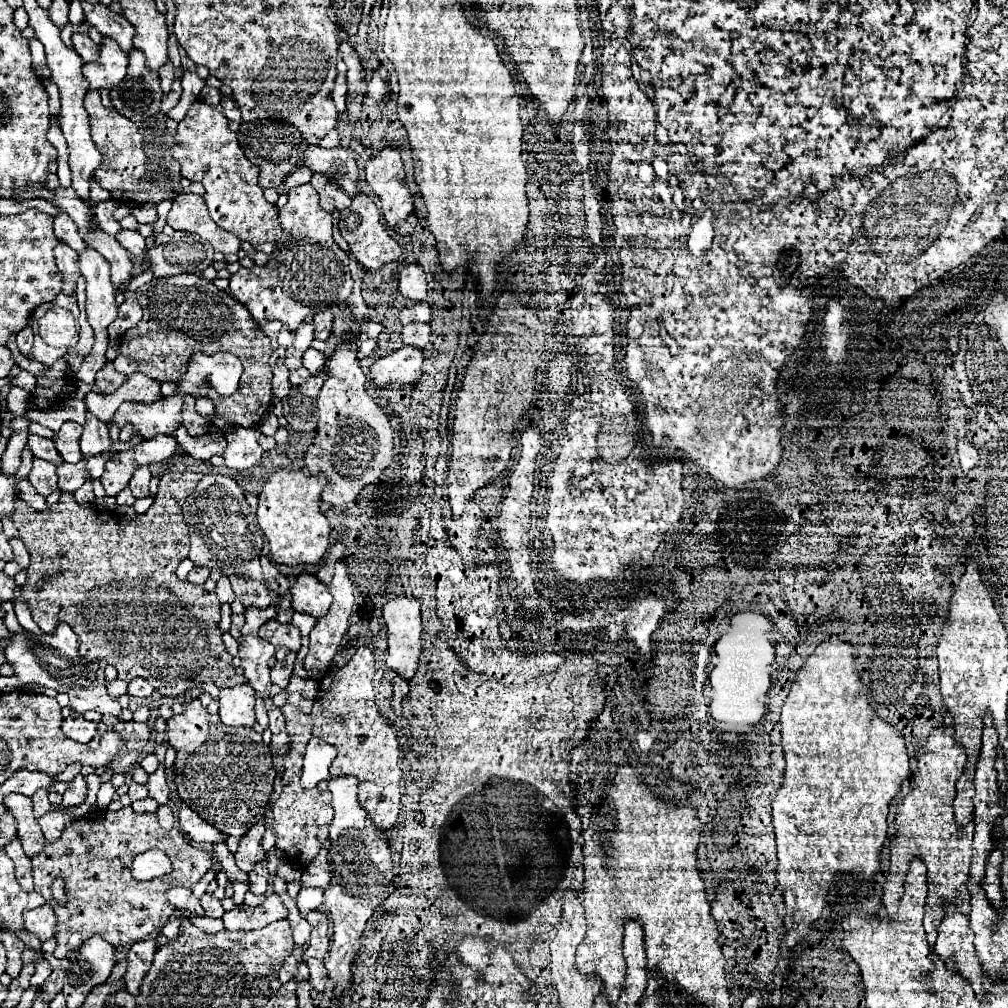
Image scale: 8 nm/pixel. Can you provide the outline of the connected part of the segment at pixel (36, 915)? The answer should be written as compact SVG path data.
M48 904L24 914L24 928L34 932L36 936L54 936L58 930L56 924L56 916Z

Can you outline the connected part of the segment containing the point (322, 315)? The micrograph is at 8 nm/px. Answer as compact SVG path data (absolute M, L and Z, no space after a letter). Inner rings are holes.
M330 310L314 314L314 336L318 340L328 340L330 328L332 328L332 312Z

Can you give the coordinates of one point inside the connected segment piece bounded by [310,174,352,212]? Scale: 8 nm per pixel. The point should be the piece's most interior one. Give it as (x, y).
(331, 198)

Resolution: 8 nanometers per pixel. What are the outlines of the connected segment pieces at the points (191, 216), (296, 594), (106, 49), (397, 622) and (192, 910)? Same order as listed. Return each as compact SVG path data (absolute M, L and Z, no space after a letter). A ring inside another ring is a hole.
M196 194L176 196L172 202L172 210L166 218L166 224L172 226L174 230L186 230L202 236L206 242L212 244L216 252L230 254L240 250L240 240L212 222L206 204L202 202L202 196Z
M300 574L290 594L292 594L292 608L296 612L306 612L314 618L324 616L332 604L332 594L328 586L322 584L312 574Z
M104 36L98 58L94 62L86 62L82 66L82 74L92 90L110 90L110 86L116 86L126 76L126 62L128 54L112 38Z
M394 598L384 606L384 620L388 626L386 664L404 680L412 680L422 652L420 634L420 602L416 598Z
M182 886L170 888L170 890L166 892L166 896L168 896L168 900L170 900L178 910L182 910L184 914L204 916L204 908L200 906L200 898L196 898L190 888L182 888Z

